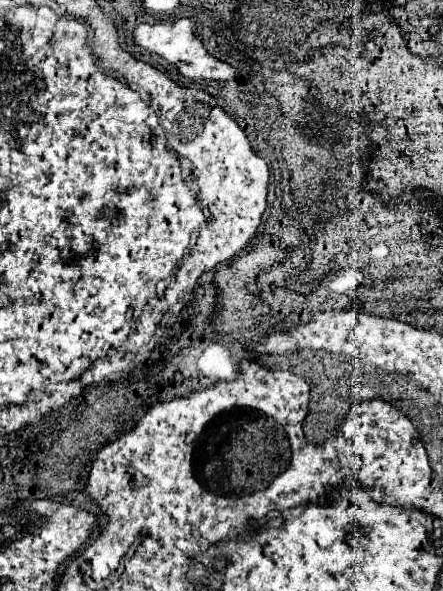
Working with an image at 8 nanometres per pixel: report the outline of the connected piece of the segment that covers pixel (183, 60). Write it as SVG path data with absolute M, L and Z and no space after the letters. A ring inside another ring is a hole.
M187 18L163 22L163 24L137 24L135 32L133 32L133 42L139 48L155 52L163 60L173 62L173 66L179 70L179 74L189 80L233 80L237 76L237 70L207 54L205 46L201 44L201 36L197 32L193 32L193 28L197 24L199 24L197 20L187 20Z

